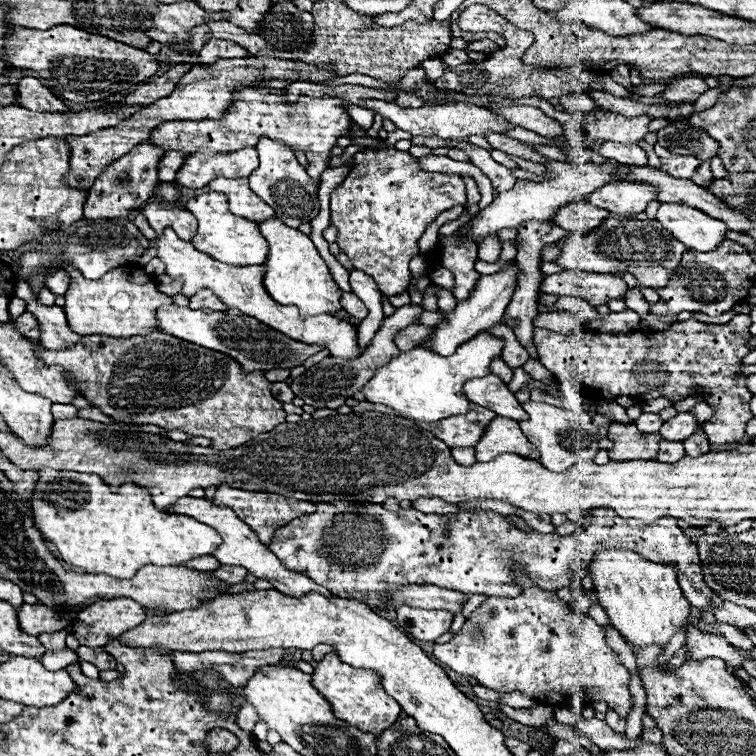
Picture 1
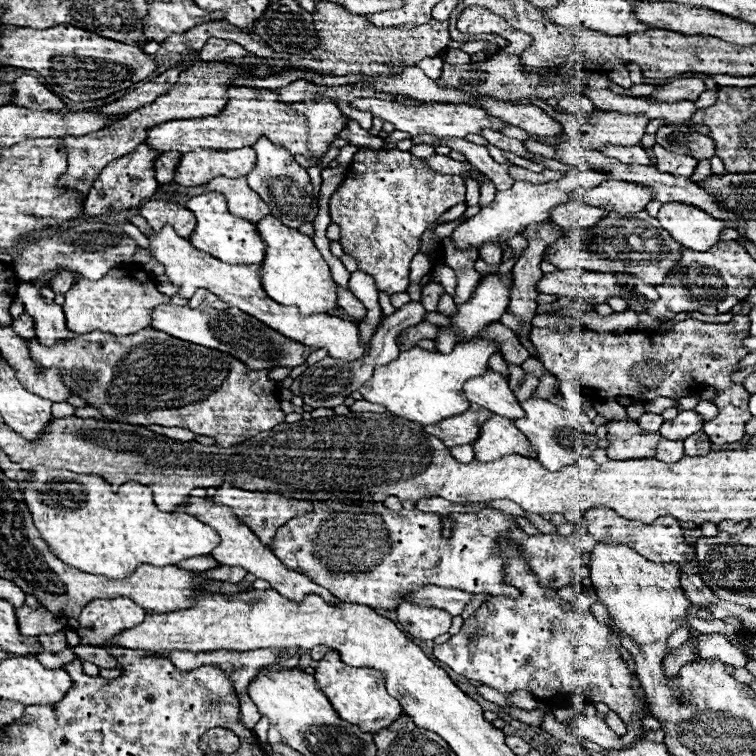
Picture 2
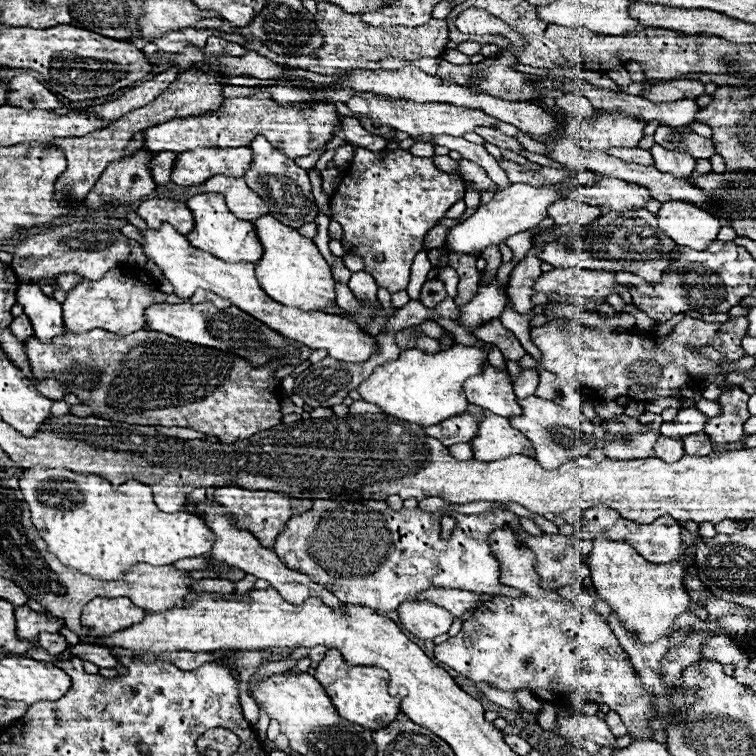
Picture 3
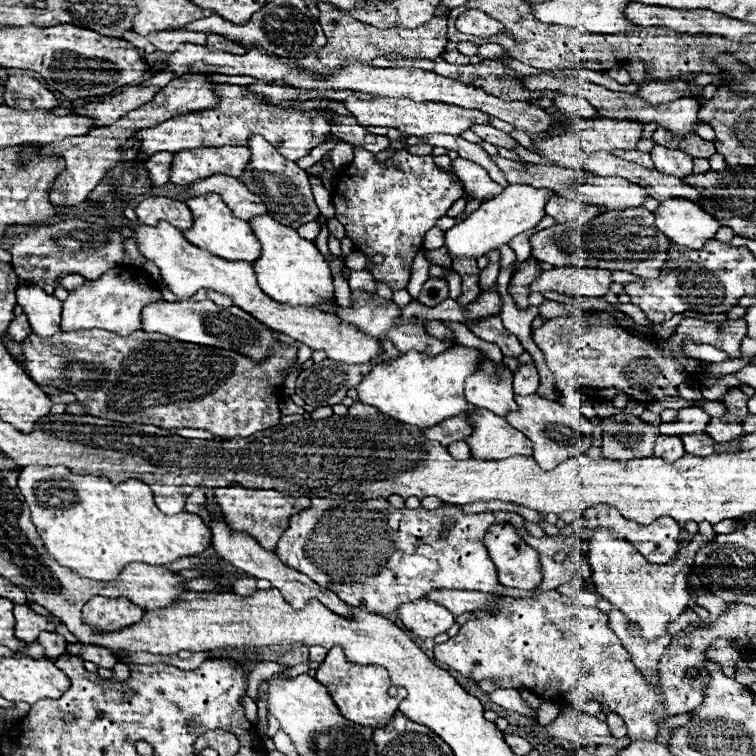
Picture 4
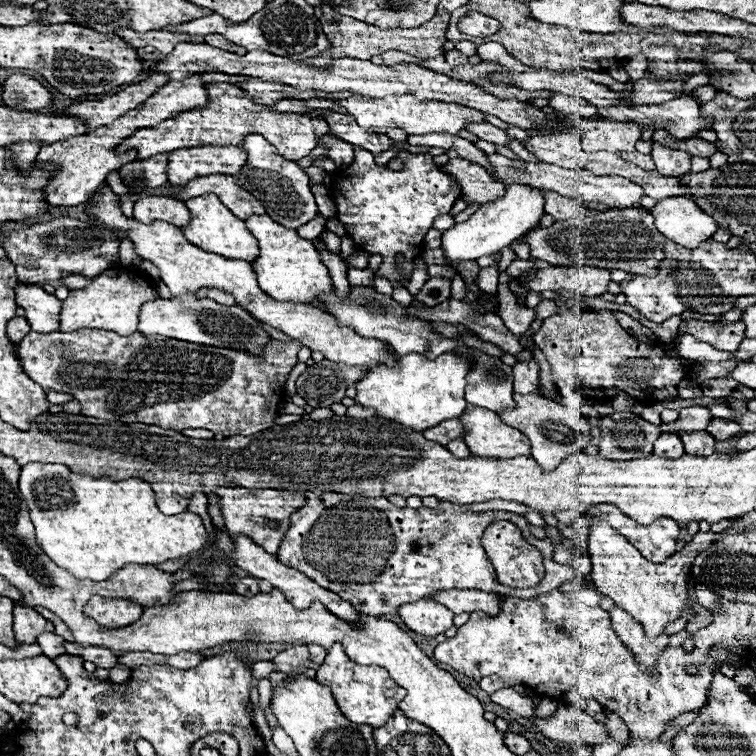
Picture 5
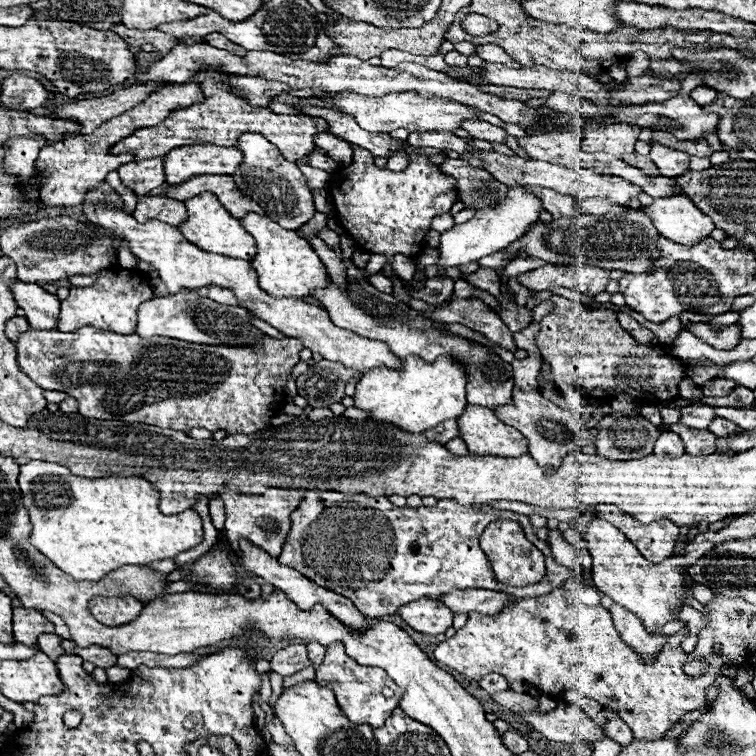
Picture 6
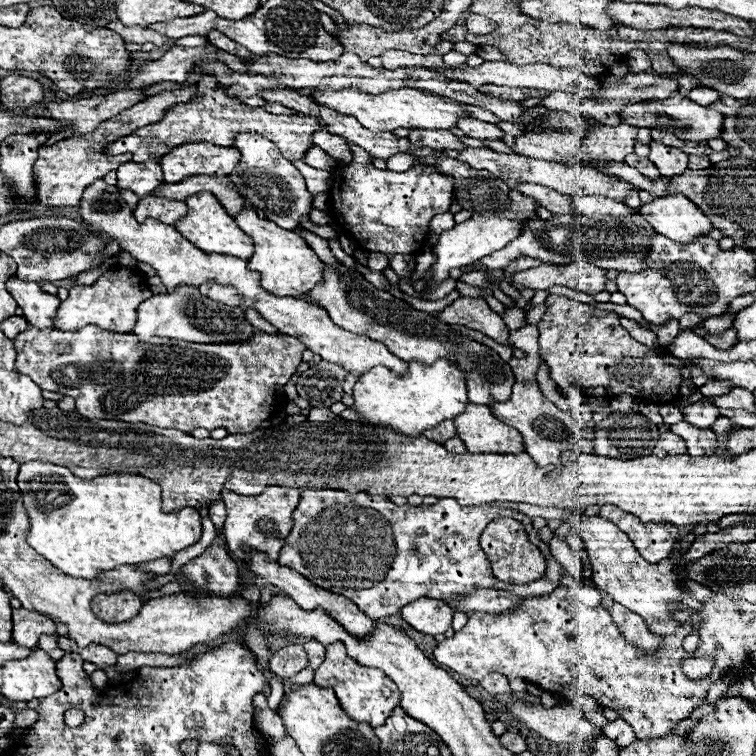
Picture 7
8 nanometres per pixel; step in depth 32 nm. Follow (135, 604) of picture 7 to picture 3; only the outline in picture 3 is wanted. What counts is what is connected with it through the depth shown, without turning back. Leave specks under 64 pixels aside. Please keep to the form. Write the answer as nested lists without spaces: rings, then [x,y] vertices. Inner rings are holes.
[[[92,598],[82,610],[82,624],[90,628],[90,636],[110,636],[130,628],[144,618],[144,610],[128,598]]]

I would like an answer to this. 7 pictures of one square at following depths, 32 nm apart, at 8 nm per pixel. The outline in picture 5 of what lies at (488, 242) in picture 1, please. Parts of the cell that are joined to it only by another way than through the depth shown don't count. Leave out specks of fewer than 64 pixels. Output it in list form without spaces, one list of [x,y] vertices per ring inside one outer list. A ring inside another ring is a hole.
[[[498,265],[481,268],[475,277],[475,283],[485,293],[498,294]]]

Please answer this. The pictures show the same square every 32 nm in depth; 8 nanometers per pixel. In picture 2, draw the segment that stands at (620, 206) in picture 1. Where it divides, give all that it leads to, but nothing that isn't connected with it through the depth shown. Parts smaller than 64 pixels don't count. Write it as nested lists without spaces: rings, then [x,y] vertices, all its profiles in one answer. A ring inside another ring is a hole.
[[[604,180],[600,186],[590,188],[582,194],[574,194],[572,200],[586,202],[590,206],[614,210],[618,214],[630,214],[640,212],[646,208],[646,204],[652,200],[652,190],[642,184],[622,182],[622,180]]]

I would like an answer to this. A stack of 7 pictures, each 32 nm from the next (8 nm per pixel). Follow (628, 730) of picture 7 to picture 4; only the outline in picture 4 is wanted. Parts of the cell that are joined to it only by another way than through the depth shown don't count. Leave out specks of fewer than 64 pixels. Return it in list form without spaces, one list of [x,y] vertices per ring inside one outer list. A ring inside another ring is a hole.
[[[610,712],[610,714],[606,716],[606,724],[608,724],[610,734],[612,734],[614,738],[622,740],[622,738],[626,738],[626,736],[628,736],[628,732],[626,732],[626,724],[624,724],[624,722],[620,720],[620,716],[616,716],[614,712]]]

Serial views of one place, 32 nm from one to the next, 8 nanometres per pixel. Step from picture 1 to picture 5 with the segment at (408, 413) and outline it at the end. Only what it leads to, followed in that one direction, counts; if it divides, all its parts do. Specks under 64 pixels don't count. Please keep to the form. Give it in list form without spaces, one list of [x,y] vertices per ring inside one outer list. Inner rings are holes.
[[[448,352],[436,360],[424,360],[424,356],[402,356],[396,366],[376,366],[356,384],[356,404],[374,408],[374,414],[384,420],[392,420],[410,430],[424,432],[434,424],[450,418],[458,418],[468,408],[464,400],[464,378],[468,374],[470,360]]]

